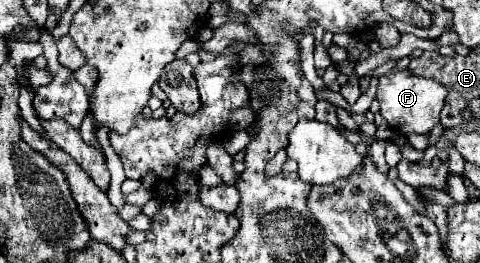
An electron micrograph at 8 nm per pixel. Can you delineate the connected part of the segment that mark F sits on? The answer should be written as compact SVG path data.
M409 69L405 71L389 71L379 77L377 101L381 105L381 115L389 123L389 127L397 133L429 133L435 125L439 125L439 113L445 101L445 87L433 79L417 77Z

